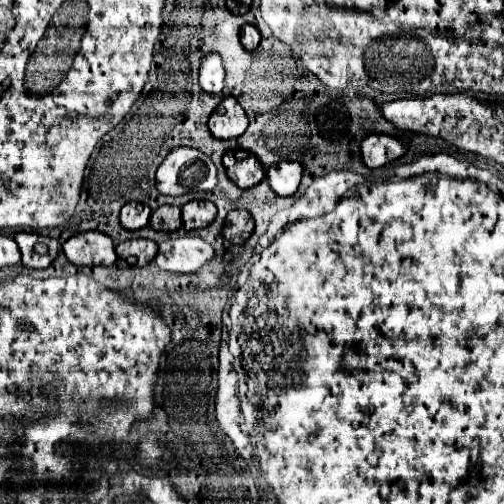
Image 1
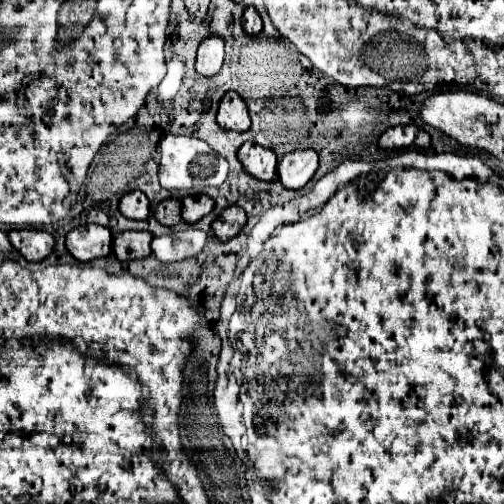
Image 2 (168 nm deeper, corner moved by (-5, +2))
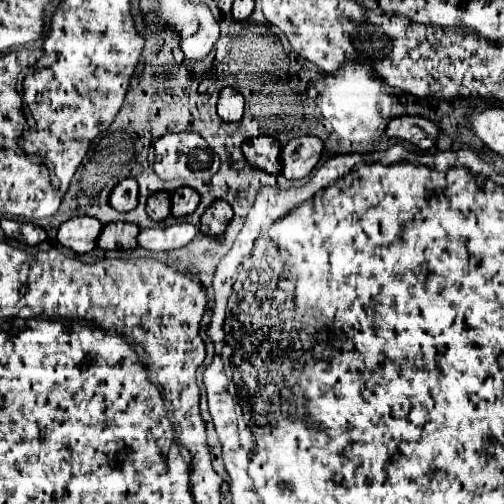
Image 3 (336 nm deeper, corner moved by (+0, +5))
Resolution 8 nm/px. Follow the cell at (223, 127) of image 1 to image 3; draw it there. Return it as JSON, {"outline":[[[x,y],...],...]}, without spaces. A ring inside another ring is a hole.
{"outline":[[[223,88],[217,102],[217,114],[223,122],[239,122],[243,118],[243,96],[235,88]]]}

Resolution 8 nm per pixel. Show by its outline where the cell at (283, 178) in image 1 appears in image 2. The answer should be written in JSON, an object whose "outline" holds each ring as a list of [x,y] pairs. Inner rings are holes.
{"outline":[[[314,149],[294,151],[278,163],[278,177],[288,189],[302,189],[318,169],[318,153]]]}

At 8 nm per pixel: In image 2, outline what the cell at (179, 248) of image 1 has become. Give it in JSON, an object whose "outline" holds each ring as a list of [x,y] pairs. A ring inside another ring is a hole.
{"outline":[[[184,229],[184,231],[170,233],[170,235],[154,237],[150,247],[156,259],[160,259],[162,263],[176,263],[176,261],[194,257],[196,253],[200,253],[206,241],[208,241],[208,235],[204,231]]]}

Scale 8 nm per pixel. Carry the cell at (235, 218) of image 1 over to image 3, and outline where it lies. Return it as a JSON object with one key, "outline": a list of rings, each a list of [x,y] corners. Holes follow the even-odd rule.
{"outline":[[[217,200],[201,216],[201,228],[199,230],[205,236],[221,236],[225,232],[225,228],[229,226],[231,218],[233,218],[233,210],[231,210],[229,202]]]}

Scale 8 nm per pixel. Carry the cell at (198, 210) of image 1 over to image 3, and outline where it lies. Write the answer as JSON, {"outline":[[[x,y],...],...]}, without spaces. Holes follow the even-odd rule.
{"outline":[[[177,188],[173,194],[171,194],[171,214],[175,218],[181,218],[181,216],[187,216],[187,214],[193,214],[195,208],[199,206],[199,194],[193,190],[193,188]]]}

